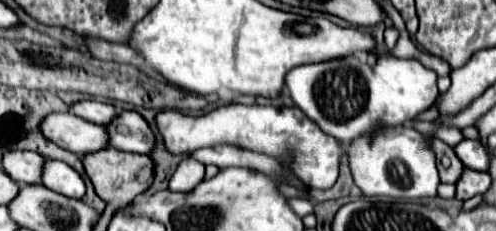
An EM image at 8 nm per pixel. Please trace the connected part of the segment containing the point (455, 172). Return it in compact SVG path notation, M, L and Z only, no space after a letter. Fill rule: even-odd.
M434 141L436 145L436 167L438 167L438 175L442 183L456 183L462 175L464 165L460 163L460 159L456 157L456 153L452 151L452 147L448 147L446 143Z

